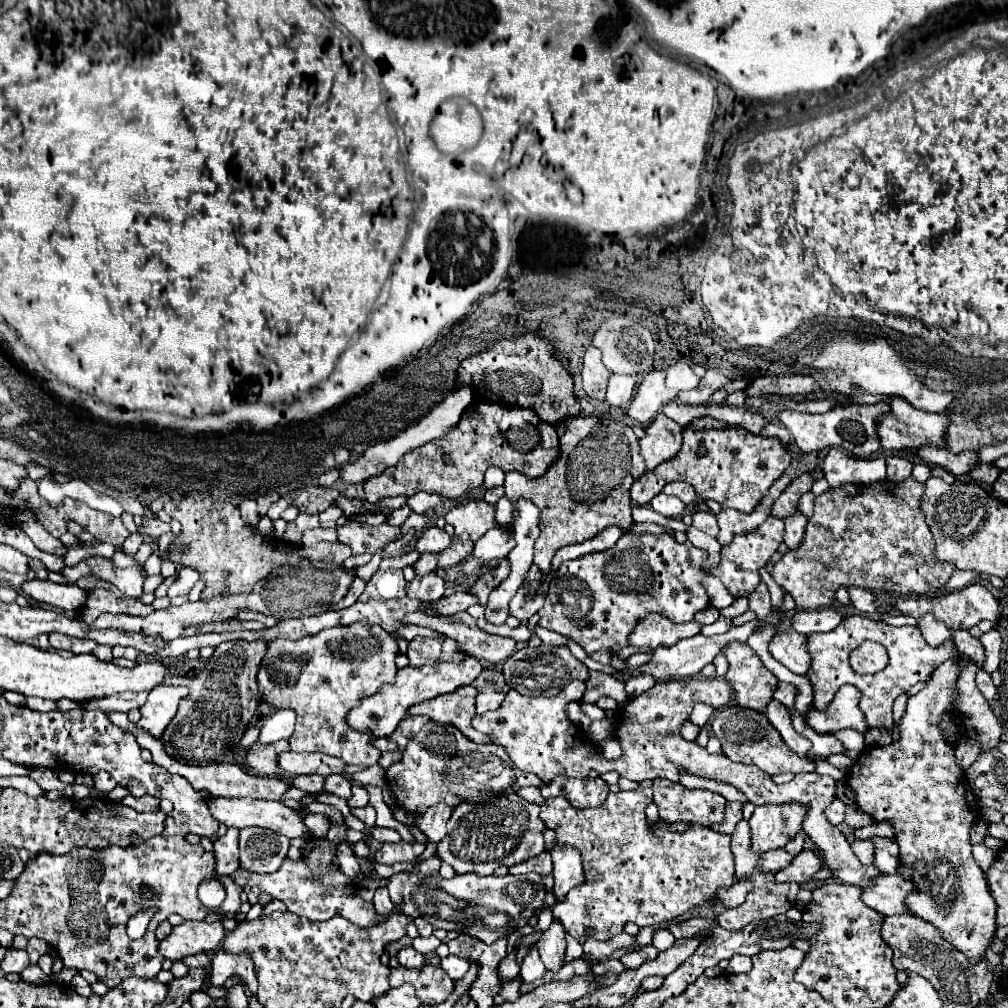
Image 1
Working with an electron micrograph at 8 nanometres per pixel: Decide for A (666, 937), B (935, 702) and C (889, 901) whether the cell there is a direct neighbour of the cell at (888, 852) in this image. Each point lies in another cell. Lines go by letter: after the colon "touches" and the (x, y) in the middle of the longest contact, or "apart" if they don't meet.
A: apart
B: touches (898, 850)
C: touches (889, 874)

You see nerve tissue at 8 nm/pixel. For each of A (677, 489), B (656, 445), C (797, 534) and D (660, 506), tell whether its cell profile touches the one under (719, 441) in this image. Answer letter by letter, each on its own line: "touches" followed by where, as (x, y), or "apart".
A: touches (685, 482)
B: touches (671, 457)
C: apart
D: touches (654, 496)

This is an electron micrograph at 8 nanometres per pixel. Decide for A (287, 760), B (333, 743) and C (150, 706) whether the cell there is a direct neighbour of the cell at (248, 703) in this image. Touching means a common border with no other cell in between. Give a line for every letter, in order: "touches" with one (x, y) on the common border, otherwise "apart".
A: apart
B: touches (258, 670)
C: touches (178, 703)

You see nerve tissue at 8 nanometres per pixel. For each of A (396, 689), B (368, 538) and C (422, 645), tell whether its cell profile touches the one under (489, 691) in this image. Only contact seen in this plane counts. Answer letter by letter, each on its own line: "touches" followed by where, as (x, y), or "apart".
A: touches (477, 675)
B: apart
C: apart

